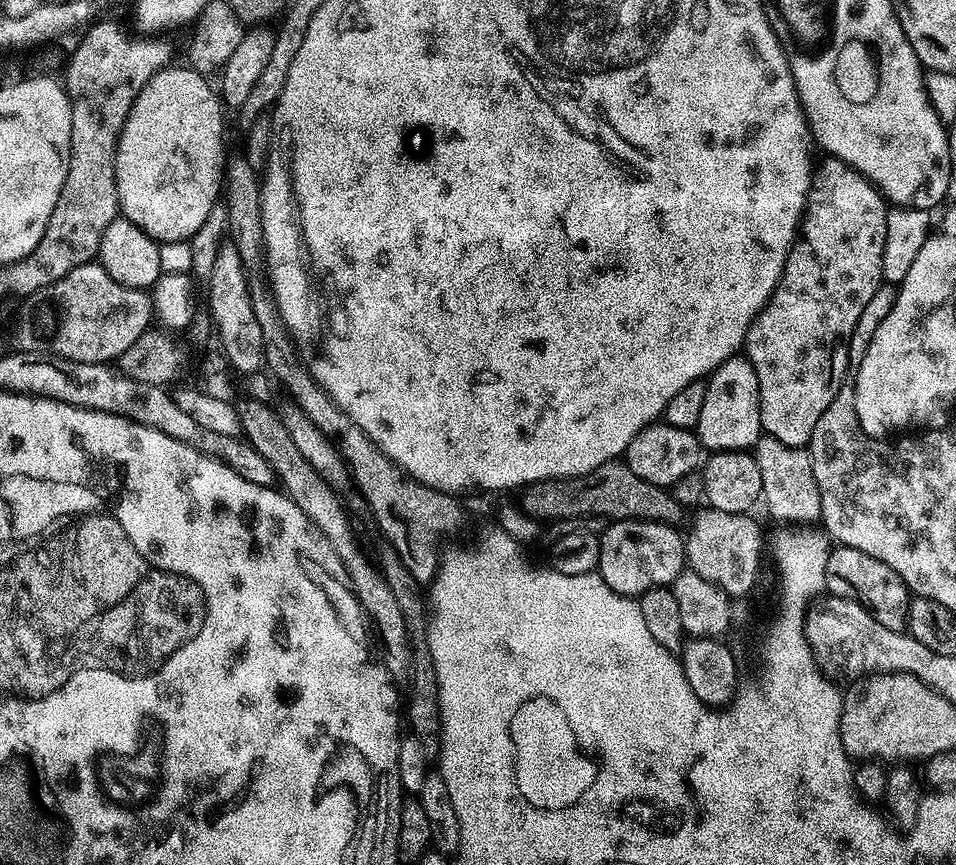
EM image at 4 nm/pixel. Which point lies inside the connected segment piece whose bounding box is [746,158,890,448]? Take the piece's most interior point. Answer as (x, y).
(798, 344)

